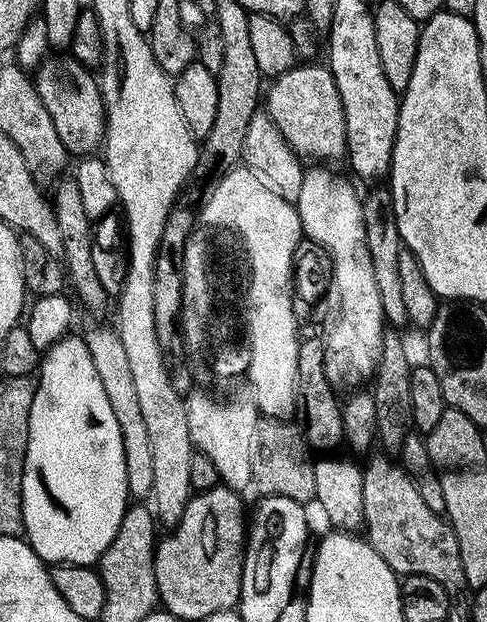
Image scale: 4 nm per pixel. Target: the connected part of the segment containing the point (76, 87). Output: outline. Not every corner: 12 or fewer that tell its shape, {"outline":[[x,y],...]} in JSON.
{"outline":[[70,54],[34,72],[69,154],[87,157],[108,125],[99,79]]}

